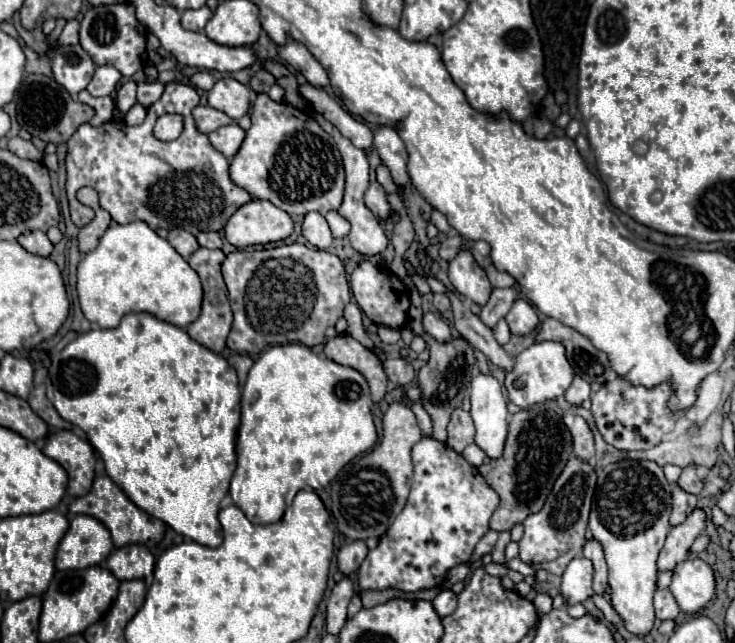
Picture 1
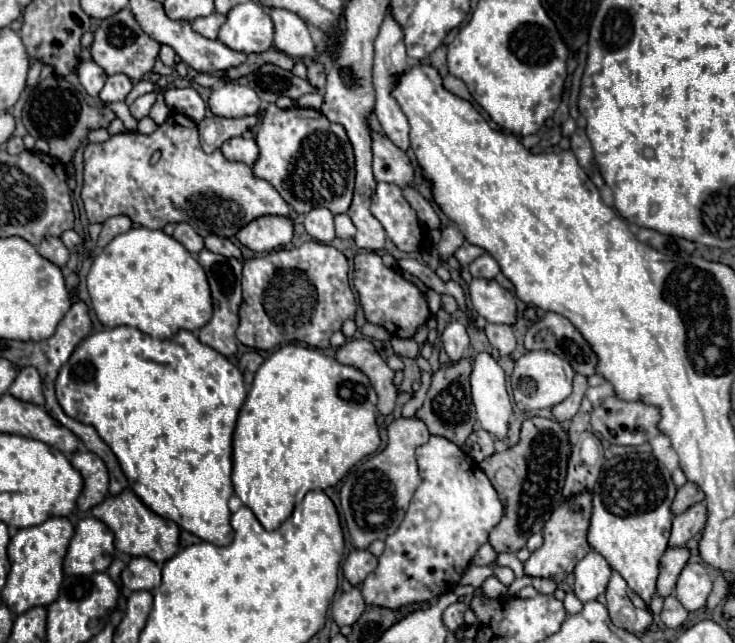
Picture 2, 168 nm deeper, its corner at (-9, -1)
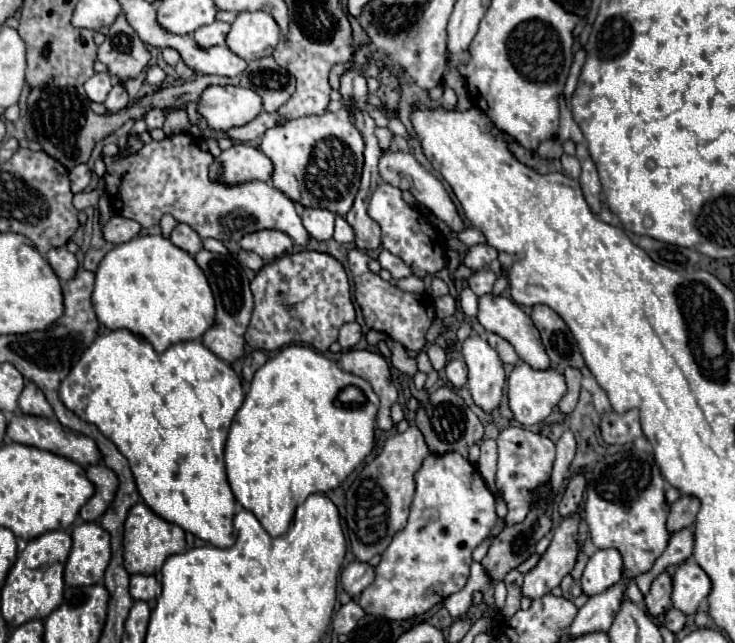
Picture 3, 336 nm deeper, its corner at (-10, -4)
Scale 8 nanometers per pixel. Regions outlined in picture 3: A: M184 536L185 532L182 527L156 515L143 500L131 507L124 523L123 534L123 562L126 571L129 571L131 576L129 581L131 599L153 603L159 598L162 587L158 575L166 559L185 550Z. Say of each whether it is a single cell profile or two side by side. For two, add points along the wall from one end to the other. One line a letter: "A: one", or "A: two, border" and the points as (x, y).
A: two, border (130, 575), (138, 573), (157, 576)

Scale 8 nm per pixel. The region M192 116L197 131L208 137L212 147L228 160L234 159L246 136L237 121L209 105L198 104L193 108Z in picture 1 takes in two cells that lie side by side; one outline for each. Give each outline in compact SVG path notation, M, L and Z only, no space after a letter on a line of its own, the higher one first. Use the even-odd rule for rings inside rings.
M198 104L198 106L193 108L192 116L196 123L197 131L206 136L212 134L219 127L237 124L235 119L228 117L222 111L217 111L217 109L209 105L203 106Z
M239 124L227 125L219 127L212 134L208 134L208 140L216 151L222 153L228 160L234 159L236 153L242 146L246 133Z

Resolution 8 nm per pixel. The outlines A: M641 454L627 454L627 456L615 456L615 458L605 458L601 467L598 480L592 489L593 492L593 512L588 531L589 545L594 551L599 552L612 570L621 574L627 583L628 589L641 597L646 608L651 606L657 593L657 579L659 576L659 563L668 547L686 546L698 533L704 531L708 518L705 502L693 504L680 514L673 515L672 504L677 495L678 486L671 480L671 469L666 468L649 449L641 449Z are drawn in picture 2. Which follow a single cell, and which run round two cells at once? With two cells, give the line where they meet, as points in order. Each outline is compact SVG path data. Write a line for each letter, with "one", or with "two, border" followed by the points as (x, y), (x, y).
A: two, border (674, 515), (671, 518), (668, 546)

